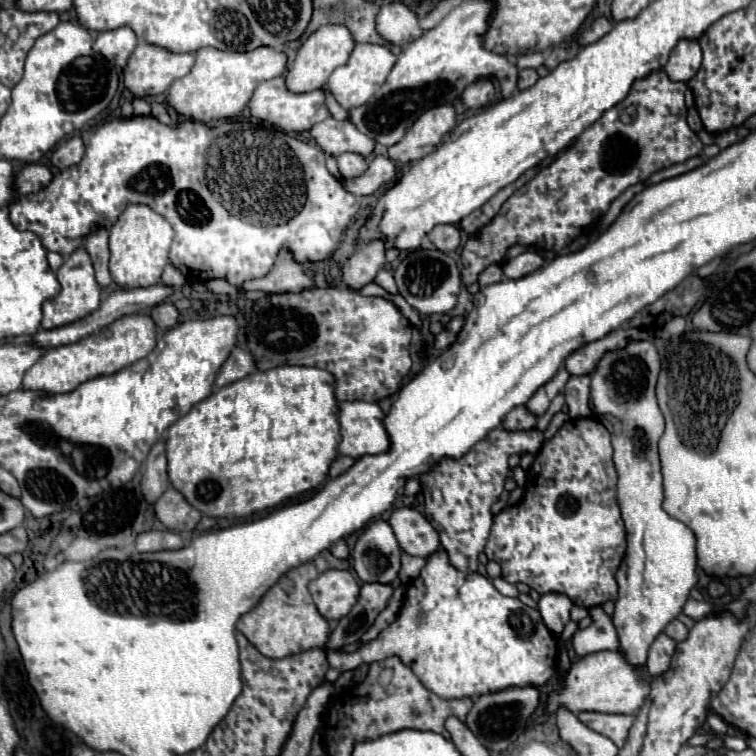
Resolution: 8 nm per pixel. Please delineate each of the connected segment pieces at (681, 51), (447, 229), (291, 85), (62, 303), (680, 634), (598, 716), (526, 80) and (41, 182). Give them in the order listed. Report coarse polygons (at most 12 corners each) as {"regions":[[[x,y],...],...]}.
{"regions":[[[679,40],[665,72],[687,82],[701,66],[697,40]],[[453,224],[435,226],[427,238],[441,252],[457,250],[461,232]],[[325,24],[299,48],[285,80],[295,94],[327,84],[355,38]],[[77,248],[57,270],[61,292],[43,304],[45,330],[97,310],[101,286]],[[681,620],[667,624],[665,634],[681,642],[687,638],[689,630]],[[579,712],[591,730],[623,748],[635,716]],[[533,68],[519,70],[519,90],[537,82]],[[27,164],[15,176],[19,196],[51,182],[47,166]]]}

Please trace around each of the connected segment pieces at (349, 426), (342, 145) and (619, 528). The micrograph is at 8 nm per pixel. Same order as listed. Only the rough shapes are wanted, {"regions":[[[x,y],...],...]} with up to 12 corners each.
{"regions":[[[341,402],[339,454],[387,452],[383,410]],[[333,116],[309,134],[331,156],[369,156],[373,140]],[[565,422],[493,520],[507,582],[615,602],[607,428]]]}

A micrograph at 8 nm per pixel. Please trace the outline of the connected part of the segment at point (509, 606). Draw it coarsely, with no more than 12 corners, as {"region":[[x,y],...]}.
{"region":[[441,548],[399,616],[353,654],[327,650],[333,682],[399,656],[441,698],[555,674],[557,638],[487,576]]}

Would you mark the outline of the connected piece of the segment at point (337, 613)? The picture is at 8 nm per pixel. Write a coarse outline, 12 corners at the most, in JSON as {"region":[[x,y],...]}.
{"region":[[327,570],[309,592],[323,618],[339,620],[357,602],[349,570]]}

